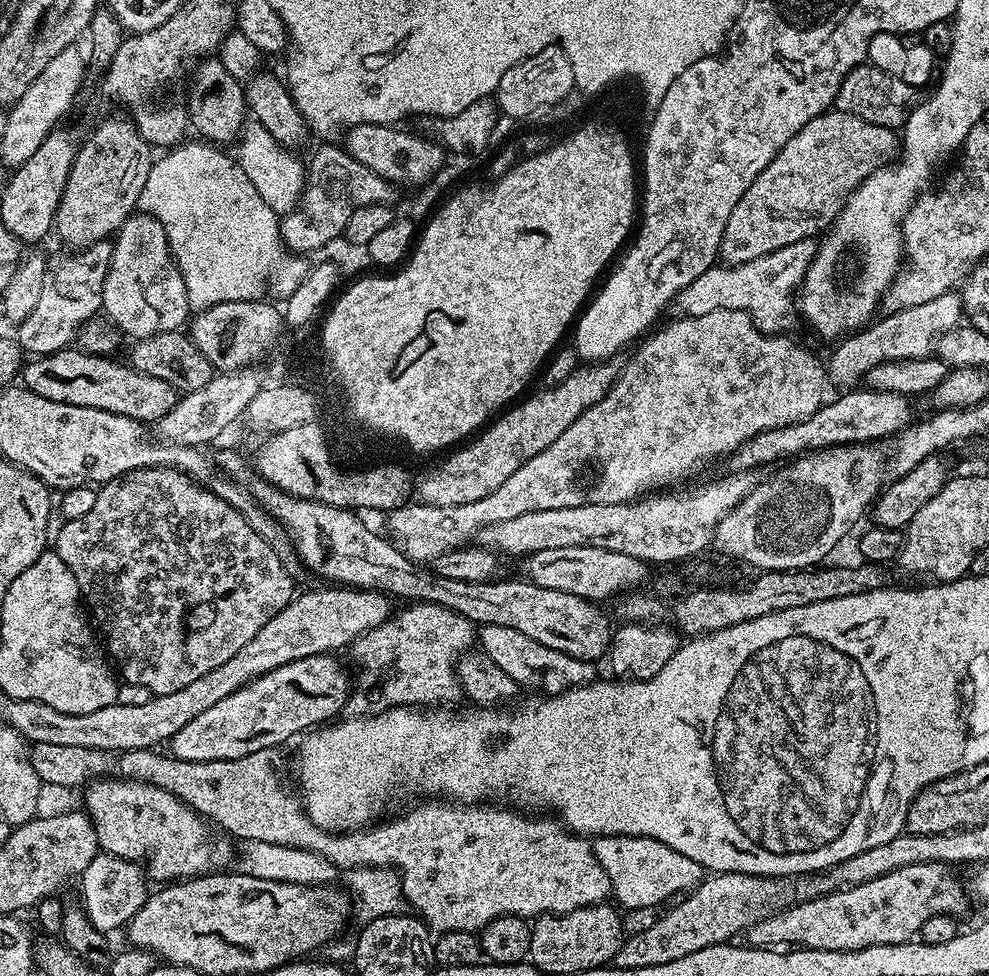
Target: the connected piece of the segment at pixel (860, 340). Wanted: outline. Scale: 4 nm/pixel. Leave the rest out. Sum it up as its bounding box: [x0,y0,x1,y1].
[826,291,962,390]

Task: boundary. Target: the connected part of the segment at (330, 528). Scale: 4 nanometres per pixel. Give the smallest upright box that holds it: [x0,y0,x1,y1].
[214,448,614,661]

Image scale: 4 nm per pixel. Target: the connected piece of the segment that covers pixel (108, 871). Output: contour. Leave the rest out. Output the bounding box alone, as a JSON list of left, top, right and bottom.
[80,853,150,934]

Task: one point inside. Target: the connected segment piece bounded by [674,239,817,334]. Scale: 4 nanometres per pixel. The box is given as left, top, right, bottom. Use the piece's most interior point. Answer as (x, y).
(764, 288)

